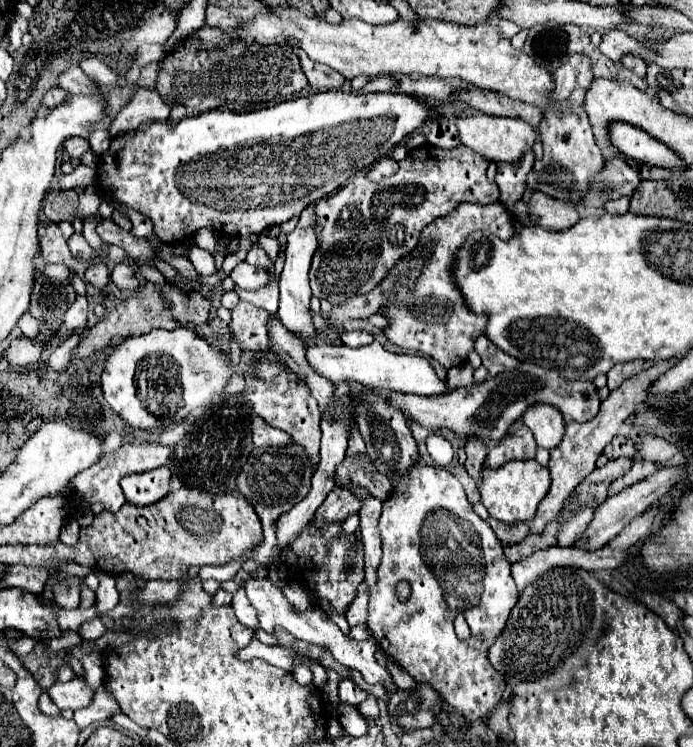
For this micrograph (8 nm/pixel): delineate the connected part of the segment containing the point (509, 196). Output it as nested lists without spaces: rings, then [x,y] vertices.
[[[527,151],[519,163],[499,163],[495,183],[501,191],[499,201],[505,205],[509,213],[515,213],[517,201],[521,201],[527,191],[527,175],[533,169],[533,151]]]

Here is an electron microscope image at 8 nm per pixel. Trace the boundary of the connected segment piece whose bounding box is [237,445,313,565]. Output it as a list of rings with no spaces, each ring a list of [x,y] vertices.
[[[299,445],[281,447],[279,451],[259,451],[259,449],[251,451],[249,461],[243,465],[243,471],[239,473],[239,479],[237,479],[237,487],[241,495],[253,505],[263,525],[265,541],[251,553],[251,559],[267,565],[273,563],[273,547],[277,543],[275,521],[279,519],[279,515],[287,513],[295,503],[299,503],[309,493],[311,477],[313,477],[313,471],[311,467],[307,467],[307,455],[303,455]]]

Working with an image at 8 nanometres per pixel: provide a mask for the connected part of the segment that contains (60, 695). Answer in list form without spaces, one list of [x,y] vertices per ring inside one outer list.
[[[75,677],[67,683],[55,683],[47,693],[59,709],[71,711],[87,707],[95,697],[95,691],[85,683],[83,677]]]

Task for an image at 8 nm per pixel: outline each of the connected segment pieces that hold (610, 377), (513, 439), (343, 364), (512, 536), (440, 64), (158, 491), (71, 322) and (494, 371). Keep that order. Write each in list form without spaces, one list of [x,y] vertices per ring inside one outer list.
[[[631,361],[631,363],[619,363],[615,365],[609,373],[607,373],[607,387],[609,391],[613,391],[615,387],[619,387],[625,379],[637,375],[643,369],[649,369],[653,363],[651,361]]]
[[[519,423],[511,433],[505,435],[503,441],[499,441],[495,447],[489,449],[485,465],[491,469],[497,469],[515,459],[527,461],[527,459],[535,457],[535,449],[537,449],[537,443],[533,439],[531,429],[527,429],[523,423]]]
[[[373,341],[371,345],[351,349],[347,345],[311,345],[307,347],[307,363],[313,367],[317,375],[323,375],[331,383],[361,383],[369,389],[377,391],[403,391],[413,395],[443,395],[453,391],[447,381],[441,381],[435,373],[435,369],[429,365],[427,359],[419,355],[397,355],[381,347],[379,341]]]
[[[487,519],[487,523],[491,525],[491,529],[495,531],[497,539],[503,543],[503,545],[515,545],[515,543],[521,543],[527,533],[529,533],[529,527],[527,523],[519,523],[519,525],[505,525],[505,523],[499,523],[497,519]]]
[[[275,11],[269,15],[257,15],[253,23],[247,23],[241,27],[241,33],[233,33],[241,35],[247,39],[247,43],[257,41],[261,45],[291,45],[301,47],[313,61],[325,63],[329,67],[333,67],[335,71],[339,71],[343,77],[353,79],[357,75],[377,75],[377,73],[395,73],[395,75],[423,75],[423,77],[441,77],[441,79],[451,79],[451,77],[461,77],[471,85],[477,85],[479,89],[491,89],[497,93],[505,93],[511,99],[519,99],[537,107],[547,107],[549,99],[547,95],[553,89],[553,75],[549,71],[545,71],[541,65],[537,65],[527,53],[523,53],[521,49],[513,49],[509,39],[505,39],[499,31],[497,25],[485,23],[485,25],[477,25],[477,27],[463,27],[457,23],[443,23],[443,21],[419,21],[417,27],[411,27],[407,21],[399,19],[391,25],[369,25],[363,23],[359,19],[349,19],[343,21],[341,25],[331,25],[321,17],[305,17],[303,13],[297,11]]]
[[[167,467],[127,475],[127,479],[123,479],[121,483],[127,503],[147,507],[151,503],[161,501],[169,493],[169,477],[171,471]]]
[[[77,297],[77,301],[67,309],[63,325],[65,325],[65,329],[69,333],[77,333],[77,335],[81,335],[81,331],[87,329],[87,305],[85,305],[85,297]]]
[[[485,335],[478,337],[474,344],[474,350],[481,355],[482,365],[487,369],[488,378],[494,377],[503,371],[513,371],[521,365],[519,359],[511,357],[509,353],[501,351],[495,343],[491,343]]]

